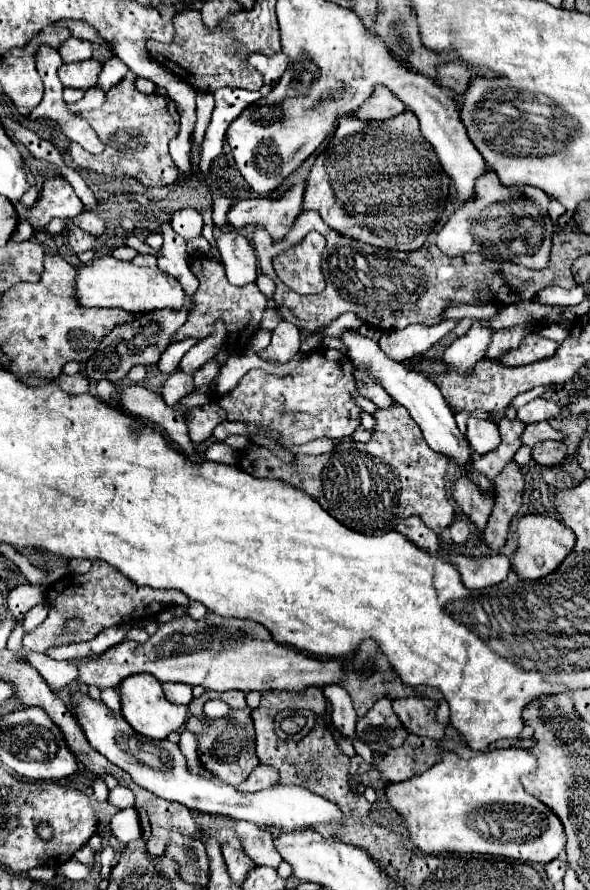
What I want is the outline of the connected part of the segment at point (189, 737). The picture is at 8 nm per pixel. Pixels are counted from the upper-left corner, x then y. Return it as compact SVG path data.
M182 731L182 735L180 735L180 751L184 753L184 757L188 757L188 765L190 765L190 769L196 769L196 773L204 773L206 777L212 777L202 765L200 765L200 761L198 761L198 755L196 755L196 737L190 733L190 731Z

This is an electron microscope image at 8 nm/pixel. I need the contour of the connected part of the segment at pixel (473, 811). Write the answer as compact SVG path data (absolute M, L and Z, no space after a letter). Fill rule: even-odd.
M492 749L492 751L486 751L486 753L480 753L480 755L474 755L470 759L464 759L460 757L458 753L444 753L442 761L436 763L434 767L430 767L428 771L424 771L422 775L414 775L406 781L400 781L400 783L392 783L388 789L386 789L386 797L390 801L390 805L404 817L404 823L406 823L406 829L408 829L408 837L410 841L414 843L414 847L418 847L422 853L482 853L482 855L494 855L494 857L506 857L506 859L514 859L514 861L520 861L520 863L540 863L540 865L546 865L558 857L564 857L564 847L566 847L566 833L564 833L564 825L562 821L558 819L558 815L548 809L548 805L544 805L542 801L538 801L536 797L532 797L524 785L522 785L522 777L534 773L534 769L538 767L538 759L530 753L530 751L524 751L524 749Z

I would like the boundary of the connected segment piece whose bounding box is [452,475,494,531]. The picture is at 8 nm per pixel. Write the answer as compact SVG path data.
M462 475L456 481L452 495L456 503L462 507L462 511L478 525L478 531L482 531L494 507L494 497L488 491L480 491L480 487L472 483L468 475Z

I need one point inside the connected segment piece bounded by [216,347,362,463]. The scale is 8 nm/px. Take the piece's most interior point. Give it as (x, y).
(317, 400)

